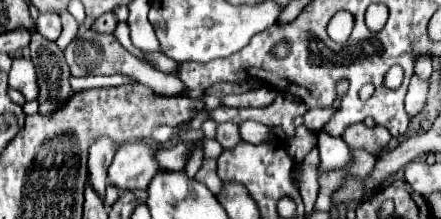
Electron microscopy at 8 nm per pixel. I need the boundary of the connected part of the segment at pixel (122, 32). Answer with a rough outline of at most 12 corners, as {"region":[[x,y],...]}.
{"region":[[126,22],[117,24],[114,34],[126,50],[144,63],[143,52],[132,44]]}

